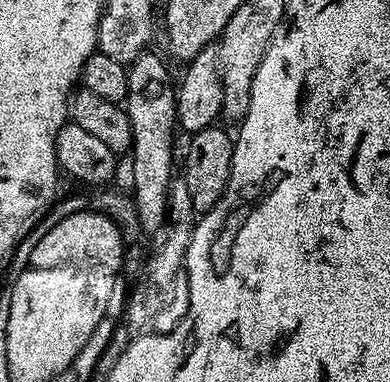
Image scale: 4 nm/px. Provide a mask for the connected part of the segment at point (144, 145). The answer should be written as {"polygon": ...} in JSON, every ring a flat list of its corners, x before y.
{"polygon":[[145,50,141,56,134,58,132,64,127,65,128,69,128,99,126,111,130,118,130,130,132,131,132,186,131,191,137,204,138,214,143,227,148,230,155,230,164,223,168,215,168,188,174,179,172,173,172,147,176,144,176,88,164,60,153,50]]}

